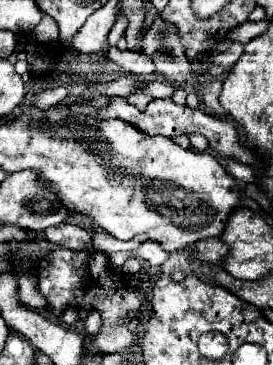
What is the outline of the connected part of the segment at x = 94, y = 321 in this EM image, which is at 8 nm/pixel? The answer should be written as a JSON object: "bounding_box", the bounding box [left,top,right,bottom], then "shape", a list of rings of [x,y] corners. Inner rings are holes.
{"bounding_box":[76,310,102,334],"shape":[[[96,310],[90,311],[88,321],[82,321],[82,319],[76,321],[76,327],[86,327],[88,334],[97,334],[101,325],[102,319],[100,315],[96,315]]]}

